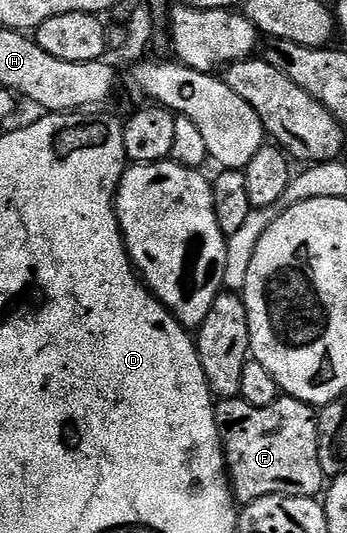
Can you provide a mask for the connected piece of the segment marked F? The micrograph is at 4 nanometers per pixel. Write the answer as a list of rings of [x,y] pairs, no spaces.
[[[238,396],[220,399],[216,408],[221,447],[225,450],[225,469],[229,472],[229,485],[238,503],[248,504],[276,494],[317,498],[326,489],[327,475],[319,460],[319,414],[314,407],[288,396],[280,396],[267,407],[253,407]]]

